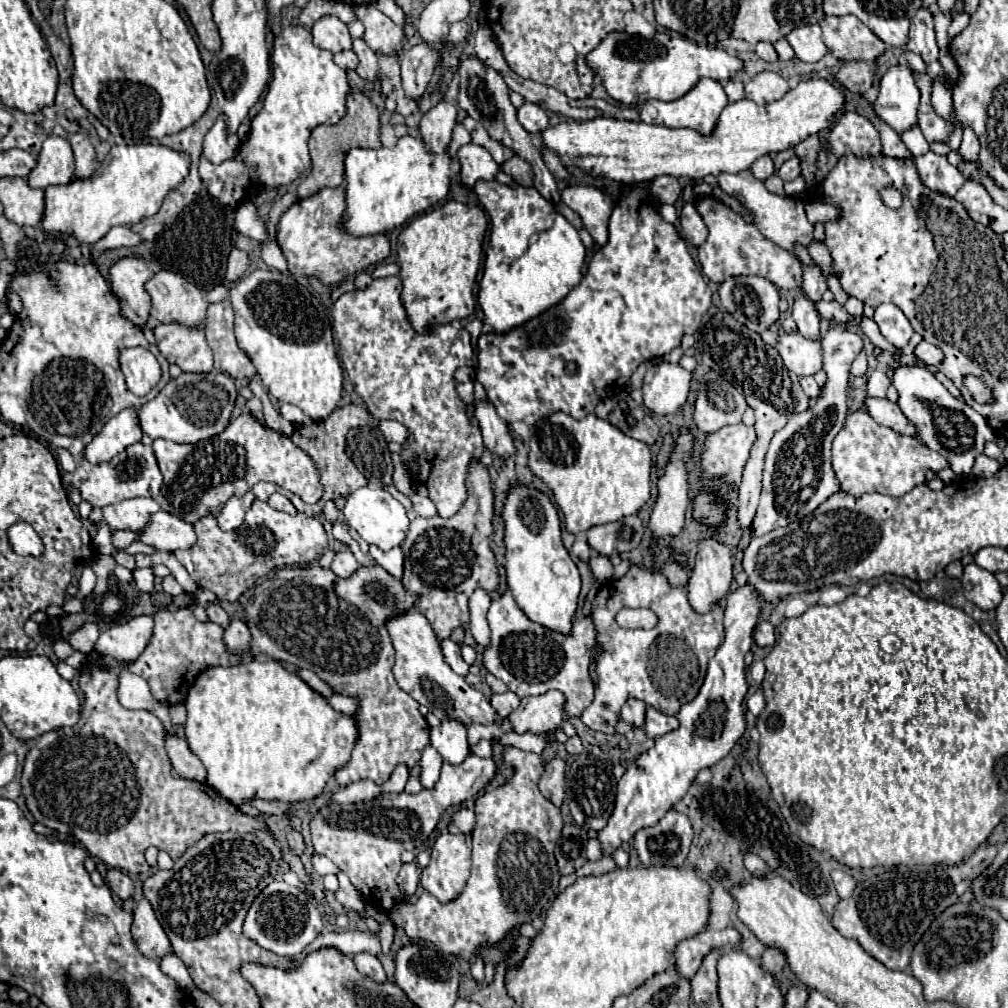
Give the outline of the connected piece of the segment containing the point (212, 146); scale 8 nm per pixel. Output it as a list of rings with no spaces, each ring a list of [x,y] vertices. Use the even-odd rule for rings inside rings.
[[[221,113],[211,127],[211,131],[205,135],[203,143],[203,155],[211,159],[211,163],[221,163],[223,159],[231,159],[239,147],[239,137],[237,133],[231,133],[227,127],[227,117]]]

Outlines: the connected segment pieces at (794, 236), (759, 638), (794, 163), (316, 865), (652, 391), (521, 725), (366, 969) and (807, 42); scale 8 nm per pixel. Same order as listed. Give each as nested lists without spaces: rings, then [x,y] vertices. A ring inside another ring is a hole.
[[[751,169],[739,171],[735,175],[731,173],[721,173],[717,177],[721,189],[729,195],[735,195],[749,211],[753,211],[755,215],[755,225],[759,227],[759,231],[771,239],[775,245],[793,251],[793,243],[801,243],[801,245],[809,245],[813,241],[813,225],[807,221],[807,215],[803,211],[803,201],[799,197],[779,197],[775,193],[769,193],[763,185],[763,181],[755,179],[755,175],[751,173]]]
[[[763,621],[763,623],[757,623],[755,627],[755,633],[753,633],[753,639],[759,647],[773,647],[775,645],[775,631],[773,631],[773,625],[769,621]]]
[[[791,157],[789,161],[785,161],[785,163],[777,169],[777,175],[779,175],[783,181],[791,181],[791,179],[799,177],[799,175],[801,175],[799,159],[797,159],[797,157]]]
[[[313,853],[311,855],[311,863],[313,863],[313,869],[319,873],[319,875],[329,875],[329,873],[339,873],[339,869],[325,857],[325,855],[319,855],[319,853]]]
[[[659,363],[647,371],[643,383],[645,407],[653,413],[675,413],[687,399],[691,385],[691,373],[681,365]]]
[[[551,689],[537,697],[523,697],[521,705],[509,715],[513,731],[517,733],[551,733],[563,723],[565,695]]]
[[[357,953],[357,955],[353,957],[353,961],[355,961],[355,965],[359,967],[359,971],[363,971],[365,975],[369,975],[369,977],[375,979],[377,983],[383,983],[383,981],[387,979],[385,969],[383,969],[381,961],[379,961],[375,955],[371,955],[371,953]]]
[[[803,25],[797,27],[795,31],[791,31],[787,35],[789,45],[795,51],[795,57],[799,57],[801,61],[819,61],[825,53],[827,47],[821,39],[821,27],[819,25]]]

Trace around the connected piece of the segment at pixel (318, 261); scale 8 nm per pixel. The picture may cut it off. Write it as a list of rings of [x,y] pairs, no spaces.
[[[321,189],[319,193],[295,201],[279,221],[277,243],[287,257],[289,271],[293,275],[317,277],[321,283],[335,287],[345,277],[365,271],[369,265],[377,265],[389,255],[389,241],[385,235],[373,235],[355,239],[347,235],[339,223],[343,219],[343,189]]]

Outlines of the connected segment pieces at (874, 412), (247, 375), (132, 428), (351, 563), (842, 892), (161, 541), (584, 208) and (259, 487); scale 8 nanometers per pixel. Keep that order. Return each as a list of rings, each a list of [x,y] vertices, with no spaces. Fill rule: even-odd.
[[[865,397],[863,401],[867,413],[879,423],[879,425],[885,425],[885,427],[891,427],[893,431],[899,431],[903,435],[915,435],[915,427],[911,427],[911,423],[907,423],[907,419],[903,419],[903,413],[899,411],[899,405],[889,401],[887,397],[885,399],[875,399],[875,397]]]
[[[223,299],[211,303],[206,312],[204,330],[208,344],[212,344],[215,369],[229,373],[233,379],[253,379],[255,367],[251,359],[237,347],[233,335],[231,301]]]
[[[125,409],[109,419],[103,429],[93,437],[93,441],[85,447],[83,457],[93,463],[107,463],[125,447],[141,441],[143,433],[139,431],[139,421],[135,419],[135,409]]]
[[[341,551],[341,553],[335,553],[333,557],[333,563],[331,563],[331,571],[337,575],[337,577],[351,577],[355,571],[359,569],[359,563],[357,559],[351,555],[351,551]]]
[[[833,871],[831,873],[831,879],[833,879],[833,883],[835,883],[835,889],[839,891],[839,897],[841,899],[847,899],[847,897],[851,897],[851,893],[853,893],[853,887],[857,885],[855,883],[855,879],[851,877],[851,875],[847,875],[845,871]]]
[[[157,511],[149,517],[149,523],[143,531],[113,531],[111,541],[115,549],[125,549],[133,541],[143,541],[145,545],[153,545],[161,551],[175,551],[175,549],[189,549],[195,543],[197,535],[193,525],[183,523],[183,519],[173,517],[165,511]]]
[[[569,186],[561,191],[561,201],[581,215],[595,243],[607,243],[607,221],[613,211],[613,201],[607,193],[593,186]]]
[[[265,481],[257,483],[251,491],[253,491],[253,495],[255,495],[259,501],[269,501],[269,497],[271,497],[273,493],[283,493],[283,495],[287,495],[287,497],[289,497],[289,491],[287,491],[287,489],[281,489],[279,485],[265,483]]]

